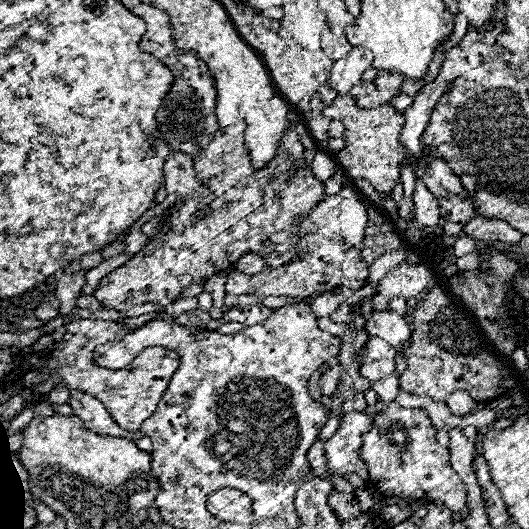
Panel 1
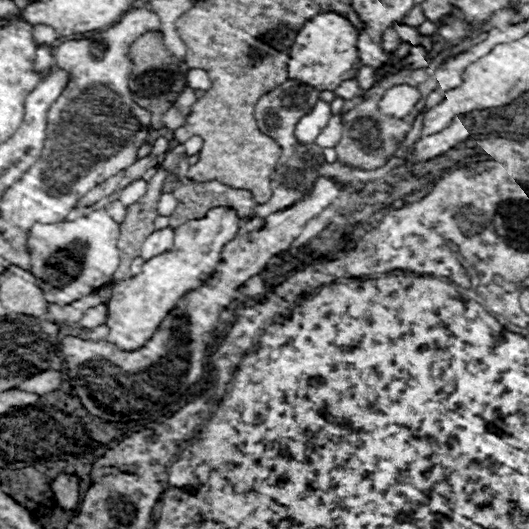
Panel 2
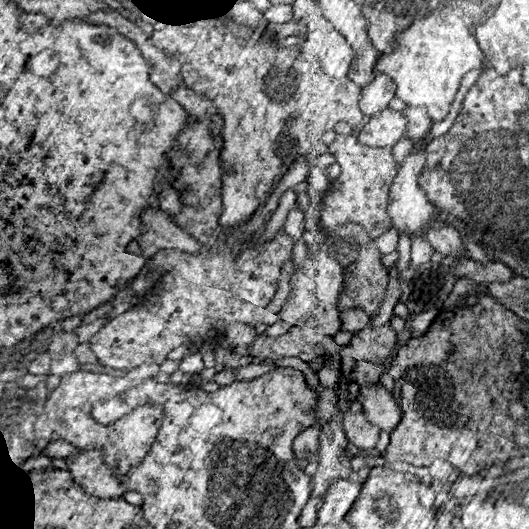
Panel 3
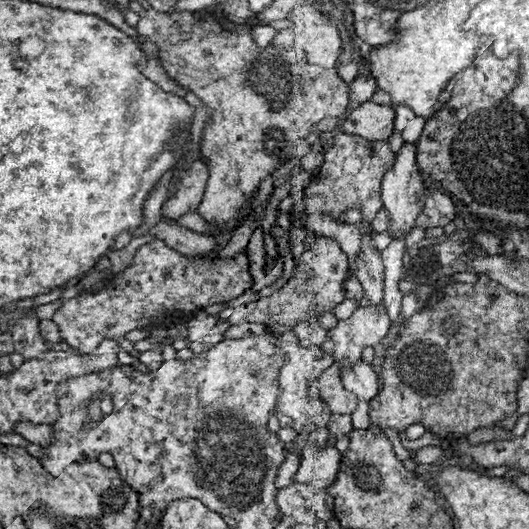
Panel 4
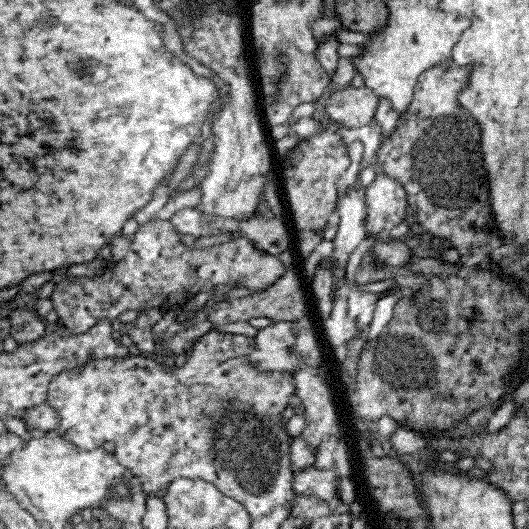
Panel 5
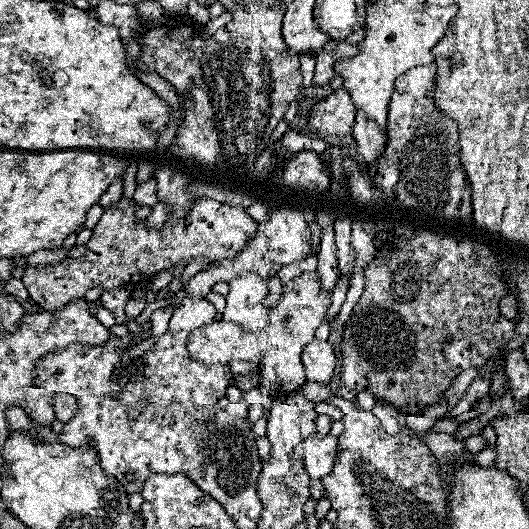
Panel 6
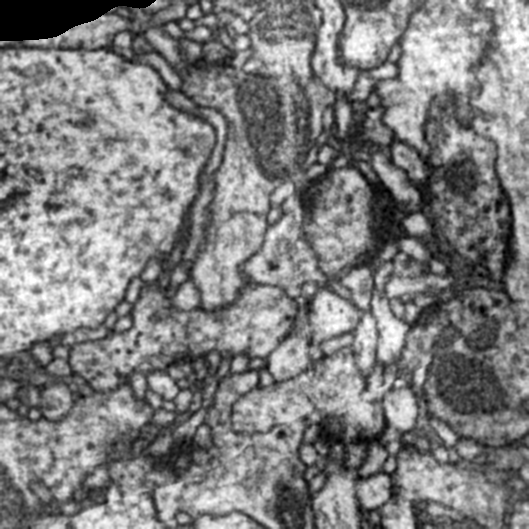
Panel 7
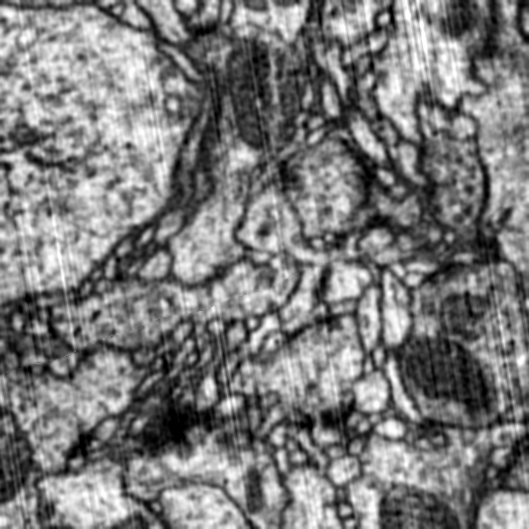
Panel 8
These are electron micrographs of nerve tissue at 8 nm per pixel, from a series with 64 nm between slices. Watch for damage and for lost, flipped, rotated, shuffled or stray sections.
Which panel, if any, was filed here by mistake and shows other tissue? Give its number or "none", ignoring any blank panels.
2

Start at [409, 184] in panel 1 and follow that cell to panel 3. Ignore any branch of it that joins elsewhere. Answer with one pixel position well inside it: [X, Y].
[405, 245]

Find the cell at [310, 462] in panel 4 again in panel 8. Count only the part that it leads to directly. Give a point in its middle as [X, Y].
[343, 471]

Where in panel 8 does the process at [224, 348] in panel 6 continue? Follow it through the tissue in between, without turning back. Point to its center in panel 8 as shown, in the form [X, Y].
[313, 377]

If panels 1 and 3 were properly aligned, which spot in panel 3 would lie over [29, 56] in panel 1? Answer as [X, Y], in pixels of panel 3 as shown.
[31, 91]

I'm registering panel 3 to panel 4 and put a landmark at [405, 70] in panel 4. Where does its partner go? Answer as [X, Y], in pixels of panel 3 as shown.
[421, 77]

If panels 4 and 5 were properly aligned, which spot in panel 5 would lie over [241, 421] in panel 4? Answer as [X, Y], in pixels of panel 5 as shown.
[253, 406]

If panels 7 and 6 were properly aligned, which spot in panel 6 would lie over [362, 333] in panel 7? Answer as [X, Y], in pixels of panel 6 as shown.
[322, 262]

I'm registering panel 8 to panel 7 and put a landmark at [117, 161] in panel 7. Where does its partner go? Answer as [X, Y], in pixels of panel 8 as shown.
[101, 121]

